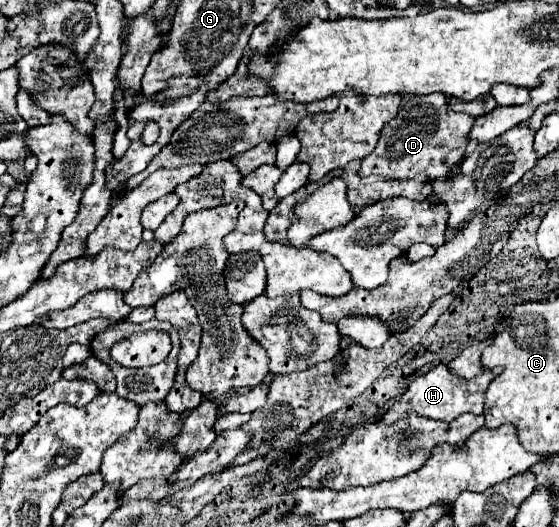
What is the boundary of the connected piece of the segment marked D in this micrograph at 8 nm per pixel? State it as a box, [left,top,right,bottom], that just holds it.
[359,94,475,182]

